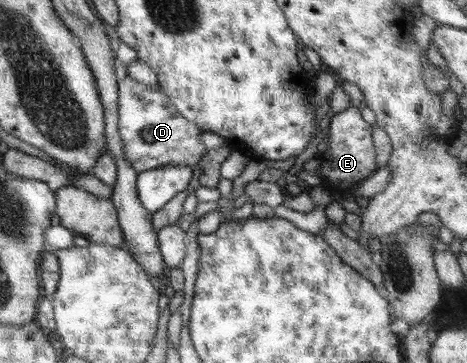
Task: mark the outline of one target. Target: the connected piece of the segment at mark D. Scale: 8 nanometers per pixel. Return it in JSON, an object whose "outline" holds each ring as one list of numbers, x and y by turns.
{"outline":[[131,77,118,83,118,127,125,159,137,173,165,165,197,165,207,148,201,142,201,129,177,111,169,96,157,86,146,86]]}

